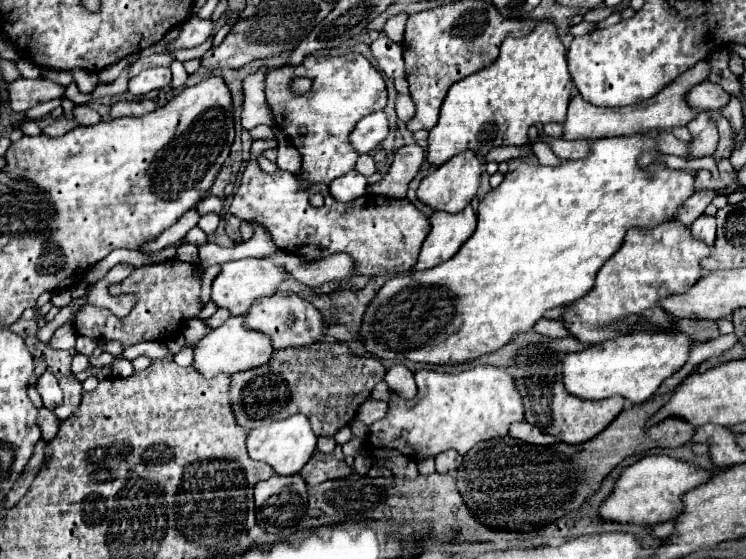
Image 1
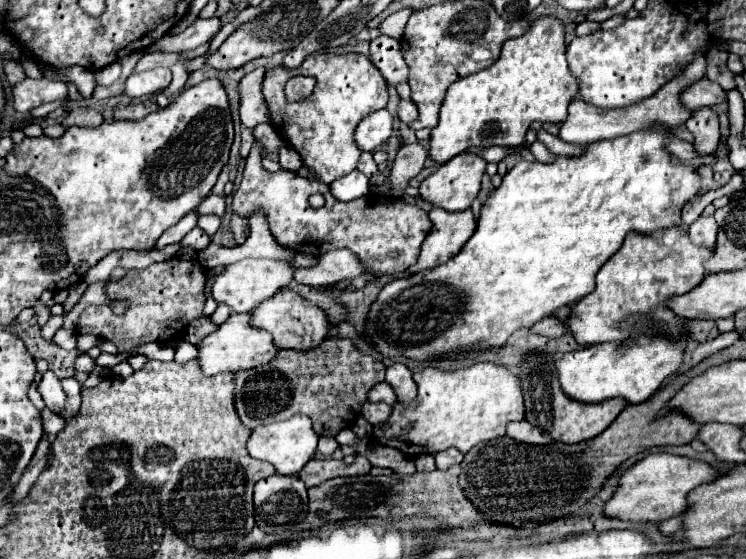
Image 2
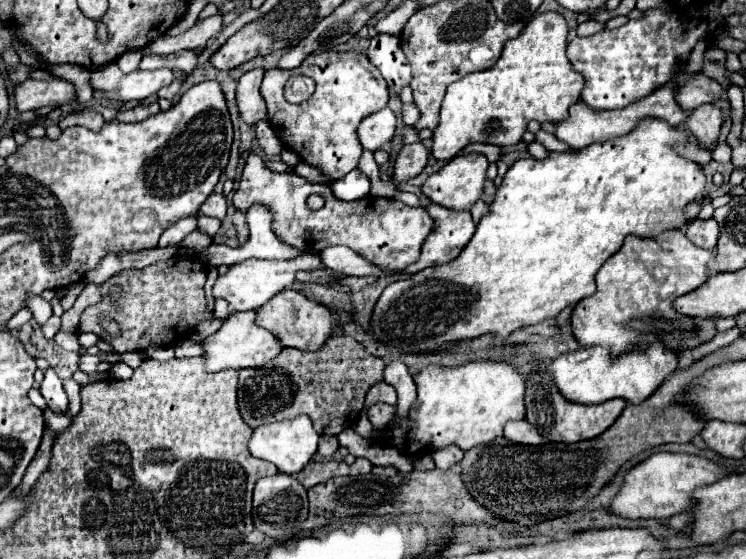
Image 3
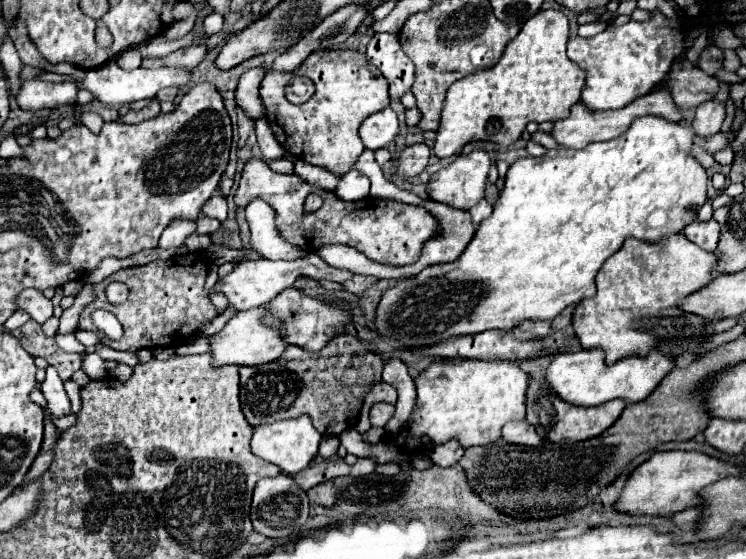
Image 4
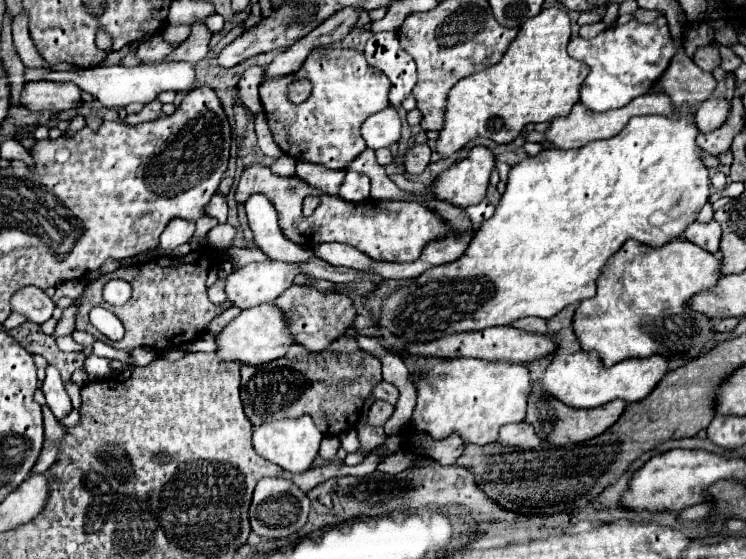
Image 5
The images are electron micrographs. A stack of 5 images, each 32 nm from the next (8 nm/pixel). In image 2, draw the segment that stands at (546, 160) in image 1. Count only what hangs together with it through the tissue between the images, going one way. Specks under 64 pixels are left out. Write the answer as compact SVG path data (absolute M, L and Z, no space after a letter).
M534 142L534 144L530 144L530 152L534 154L534 158L538 160L538 162L544 162L544 164L548 164L548 162L554 162L554 154L542 144L542 142Z

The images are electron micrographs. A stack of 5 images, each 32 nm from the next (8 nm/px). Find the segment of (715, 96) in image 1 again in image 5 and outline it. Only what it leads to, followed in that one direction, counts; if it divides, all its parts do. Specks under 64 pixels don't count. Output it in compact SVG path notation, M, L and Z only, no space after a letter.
M678 46L678 54L674 56L672 64L654 86L654 90L666 92L674 106L680 108L684 104L696 106L712 96L716 88L716 78L710 72L700 70L694 60L690 60L682 46Z

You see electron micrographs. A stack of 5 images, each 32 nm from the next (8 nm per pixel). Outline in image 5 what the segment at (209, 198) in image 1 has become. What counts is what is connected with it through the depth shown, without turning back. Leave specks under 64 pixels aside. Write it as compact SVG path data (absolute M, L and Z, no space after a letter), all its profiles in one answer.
M214 194L212 200L206 204L206 214L212 216L212 218L216 218L220 224L224 224L226 218L228 218L228 206L226 206L224 196Z

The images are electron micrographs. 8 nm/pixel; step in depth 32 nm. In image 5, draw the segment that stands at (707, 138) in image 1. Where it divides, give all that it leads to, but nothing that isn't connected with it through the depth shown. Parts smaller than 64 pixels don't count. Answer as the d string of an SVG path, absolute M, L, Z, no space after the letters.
M710 98L696 108L694 124L698 132L712 132L724 124L726 116L728 116L728 102L724 98Z

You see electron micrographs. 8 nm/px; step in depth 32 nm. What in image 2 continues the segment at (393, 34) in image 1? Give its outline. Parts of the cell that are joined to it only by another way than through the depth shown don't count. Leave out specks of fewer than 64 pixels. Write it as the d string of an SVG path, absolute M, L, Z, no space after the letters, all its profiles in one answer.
M404 8L404 10L400 10L400 12L392 14L392 16L388 16L388 18L380 24L380 32L386 34L386 36L390 36L390 38L400 40L402 34L404 34L404 24L406 24L406 20L408 20L410 14L412 14L412 12Z

